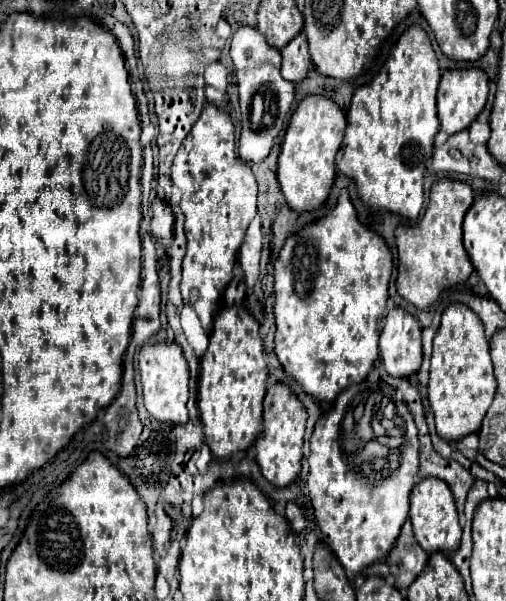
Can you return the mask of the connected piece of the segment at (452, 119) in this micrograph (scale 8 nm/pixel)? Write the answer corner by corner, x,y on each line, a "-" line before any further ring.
454,68
444,70
438,88
438,120
440,130
446,134
460,132
472,124
472,120
482,112
488,98
488,76
482,68

